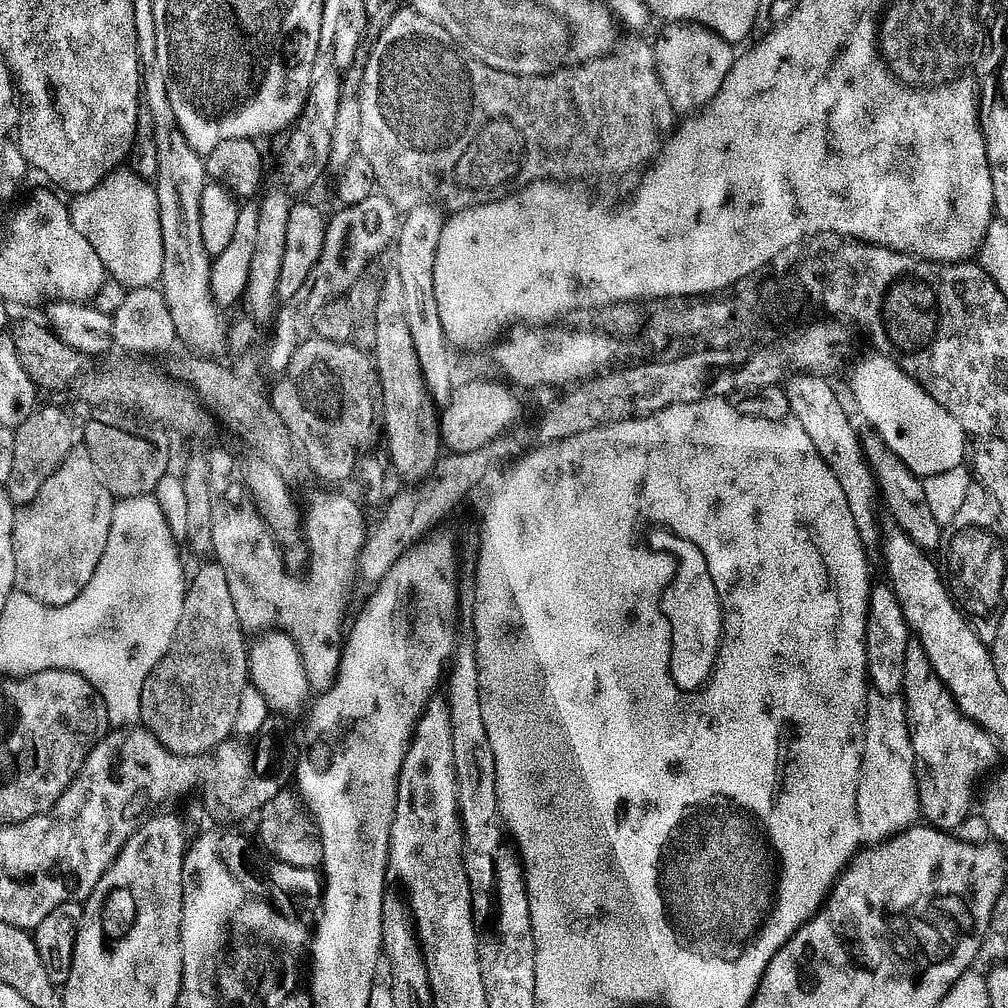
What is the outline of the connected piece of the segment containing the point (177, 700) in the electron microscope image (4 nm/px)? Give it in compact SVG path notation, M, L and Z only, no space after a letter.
M215 562L202 565L197 570L196 577L193 580L191 577L190 583L187 585L184 594L184 605L182 606L182 618L178 622L178 630L172 643L172 649L164 655L162 662L158 662L158 666L150 674L140 694L141 717L156 716L157 729L155 728L155 731L158 733L158 739L162 742L162 746L166 746L166 750L170 750L179 756L205 756L214 752L215 748L220 744L225 744L233 733L236 732L236 719L238 718L240 699L244 689L249 687L250 684L250 669L248 666L250 648L247 643L244 645L244 640L246 640L246 633L240 628L238 614L234 610L234 598L230 598L230 582L226 582L226 570L222 570L222 566Z

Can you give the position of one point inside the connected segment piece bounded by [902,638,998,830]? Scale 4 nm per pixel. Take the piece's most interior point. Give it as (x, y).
(952, 751)

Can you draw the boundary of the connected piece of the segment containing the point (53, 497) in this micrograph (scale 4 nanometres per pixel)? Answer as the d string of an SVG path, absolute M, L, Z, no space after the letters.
M69 454L55 472L44 477L44 485L38 494L17 511L12 531L16 588L47 608L61 608L82 594L94 576L94 570L98 570L98 562L102 562L110 538L114 498L100 483L90 458L86 454L79 455Z

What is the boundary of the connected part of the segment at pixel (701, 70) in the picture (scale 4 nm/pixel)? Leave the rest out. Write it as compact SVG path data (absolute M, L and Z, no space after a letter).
M672 22L654 44L656 66L660 81L673 107L681 106L690 112L699 109L717 96L723 82L736 64L737 51L728 40L710 28L691 22Z

